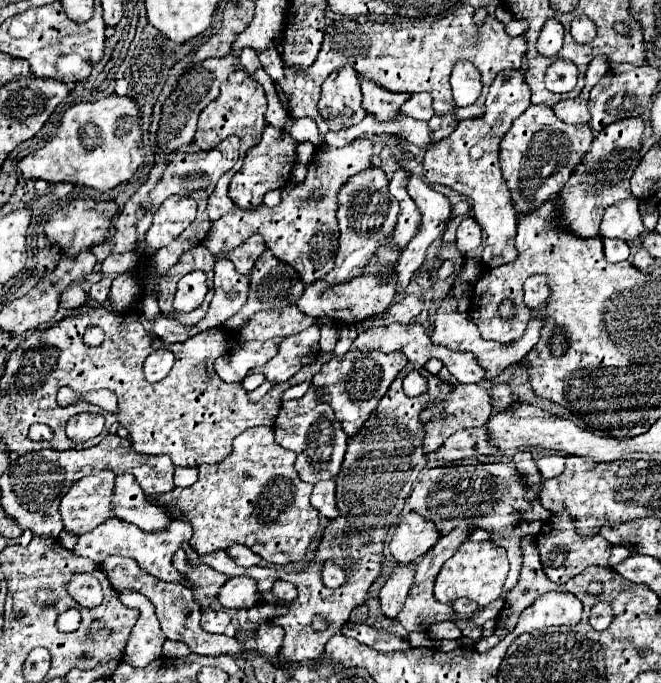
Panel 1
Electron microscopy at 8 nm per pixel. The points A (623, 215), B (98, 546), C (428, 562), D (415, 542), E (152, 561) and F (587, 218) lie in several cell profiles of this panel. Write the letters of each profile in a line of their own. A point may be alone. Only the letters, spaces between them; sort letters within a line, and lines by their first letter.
A
B E
C
D
F

